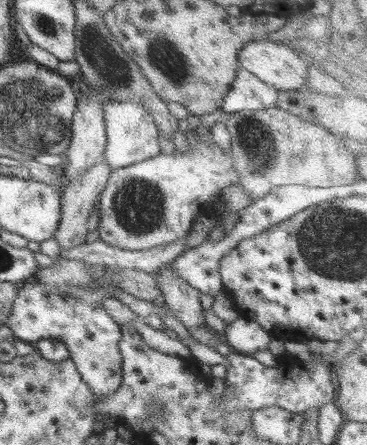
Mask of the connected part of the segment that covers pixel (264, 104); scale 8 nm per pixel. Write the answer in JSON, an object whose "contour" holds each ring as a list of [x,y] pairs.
{"contour":[[[241,67],[224,96],[222,109],[228,114],[242,110],[263,110],[279,104],[279,94],[275,87],[265,84],[247,69]]]}

